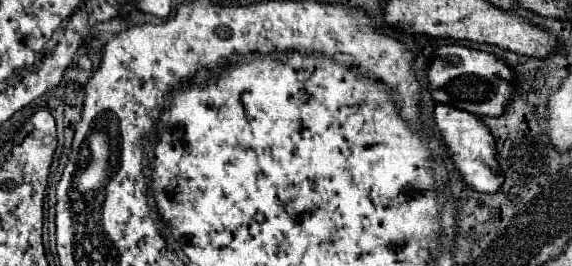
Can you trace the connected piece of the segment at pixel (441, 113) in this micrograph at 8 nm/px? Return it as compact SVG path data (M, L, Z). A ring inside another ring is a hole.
M436 105L434 107L434 123L440 127L442 139L448 147L448 153L452 157L452 163L456 171L460 173L464 185L468 185L474 191L484 191L484 193L494 193L500 189L504 177L500 175L498 163L496 163L496 149L494 149L494 139L488 131L488 127L474 117L472 113L458 111L450 105Z

